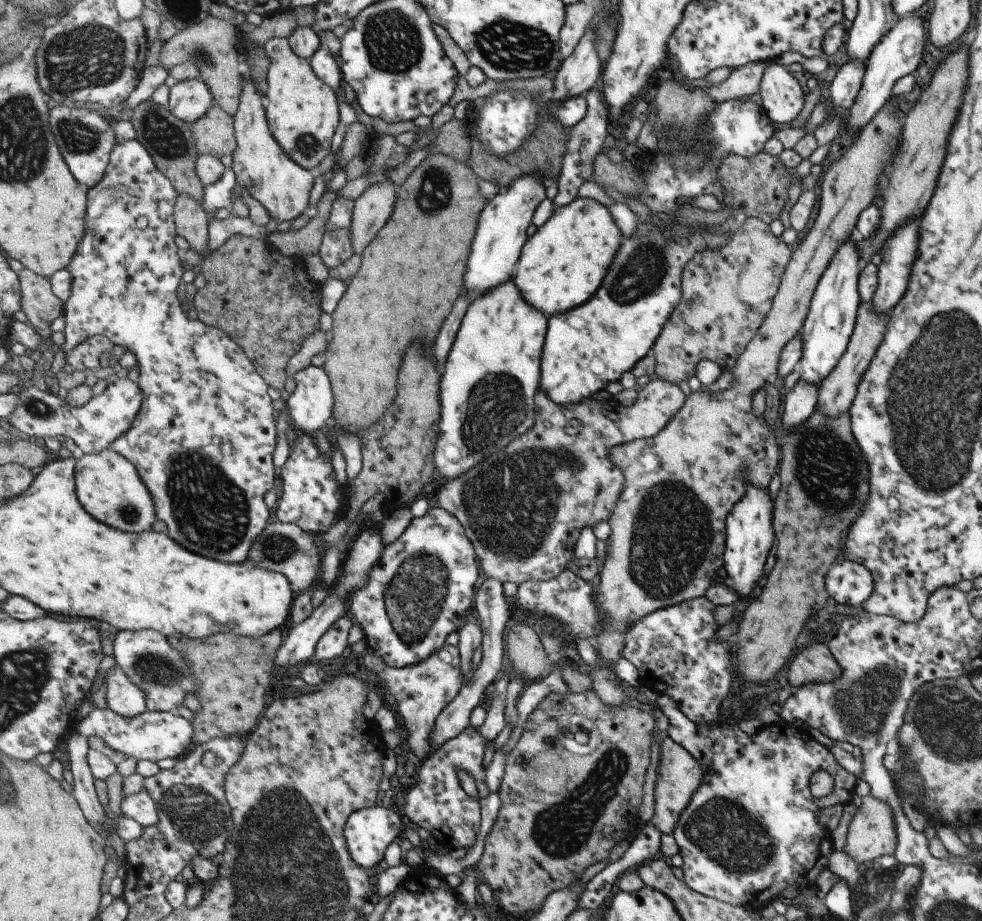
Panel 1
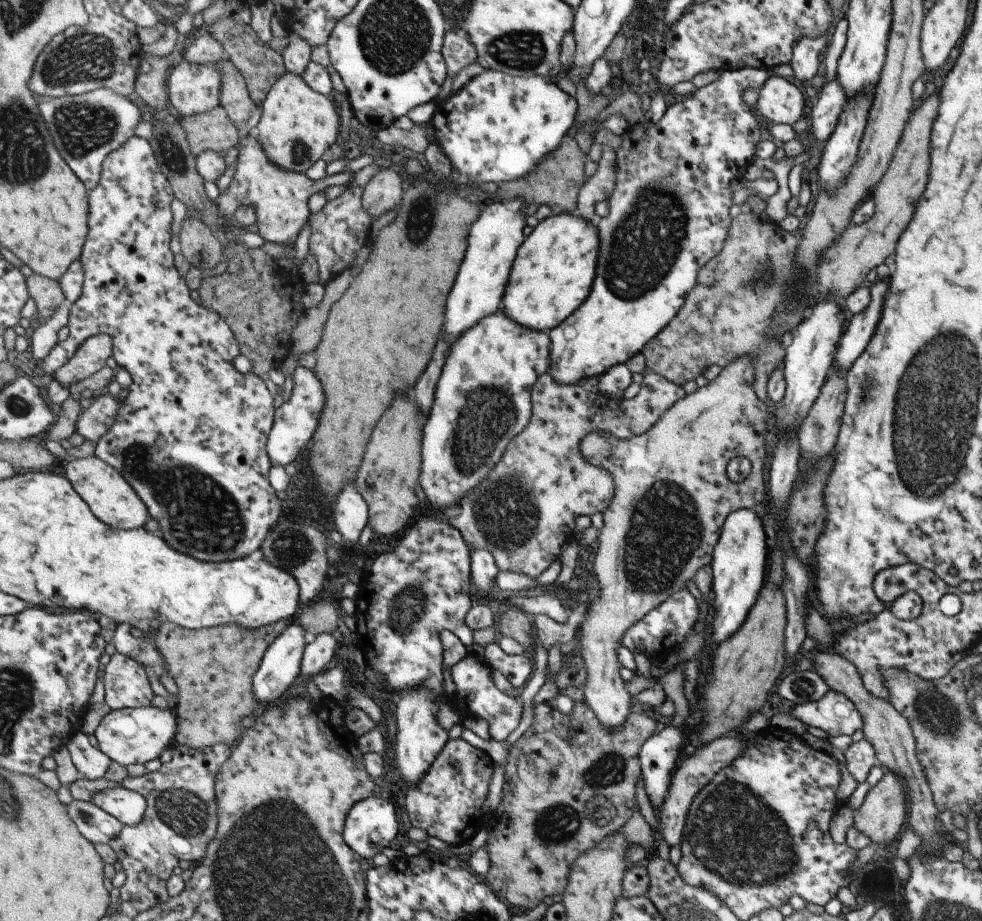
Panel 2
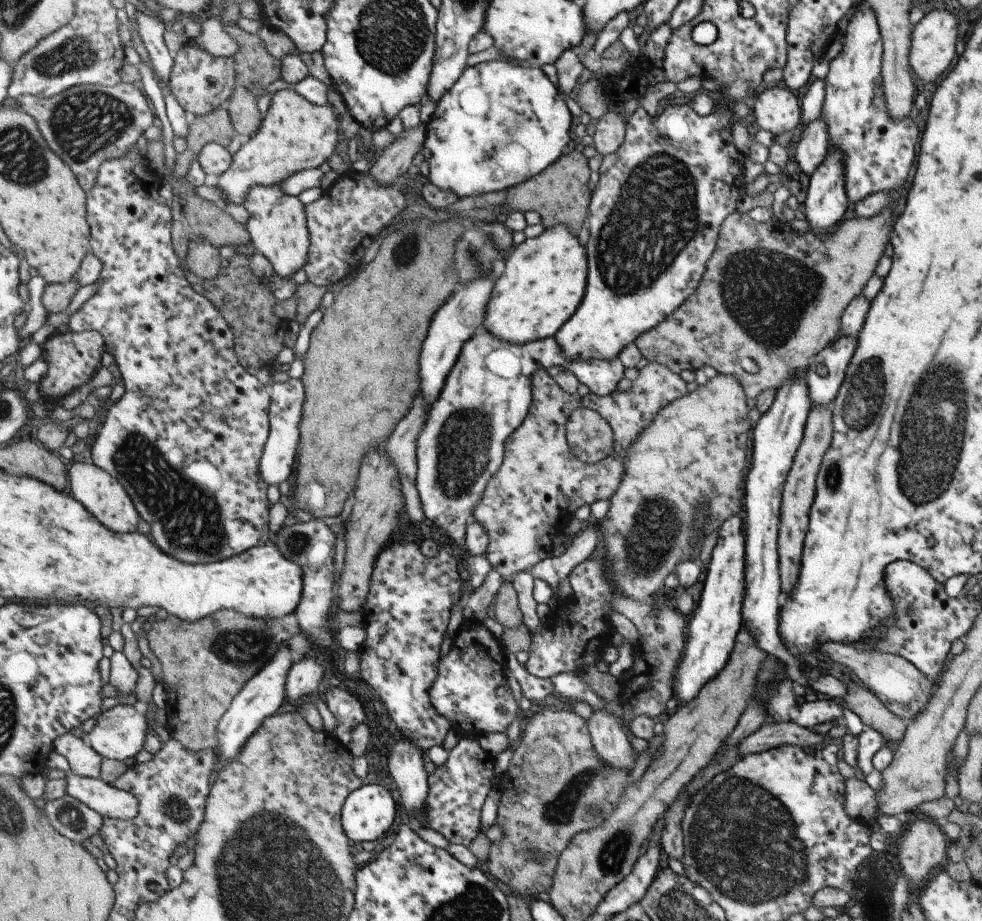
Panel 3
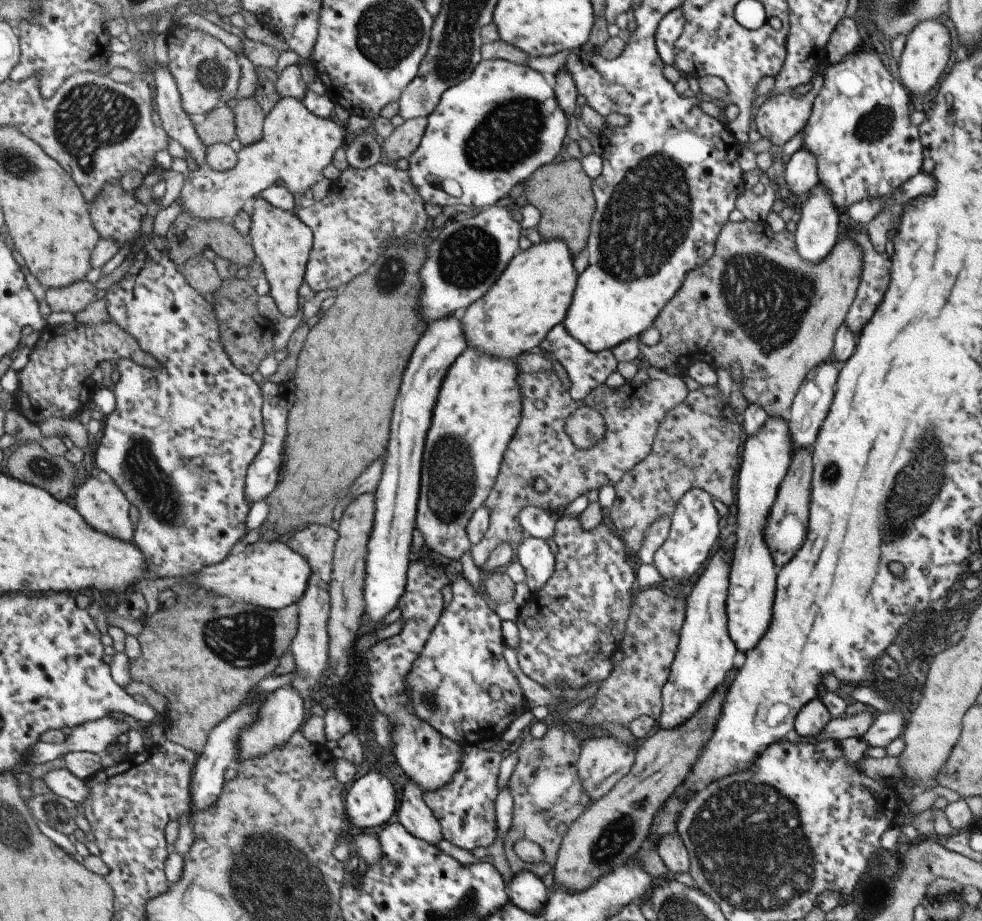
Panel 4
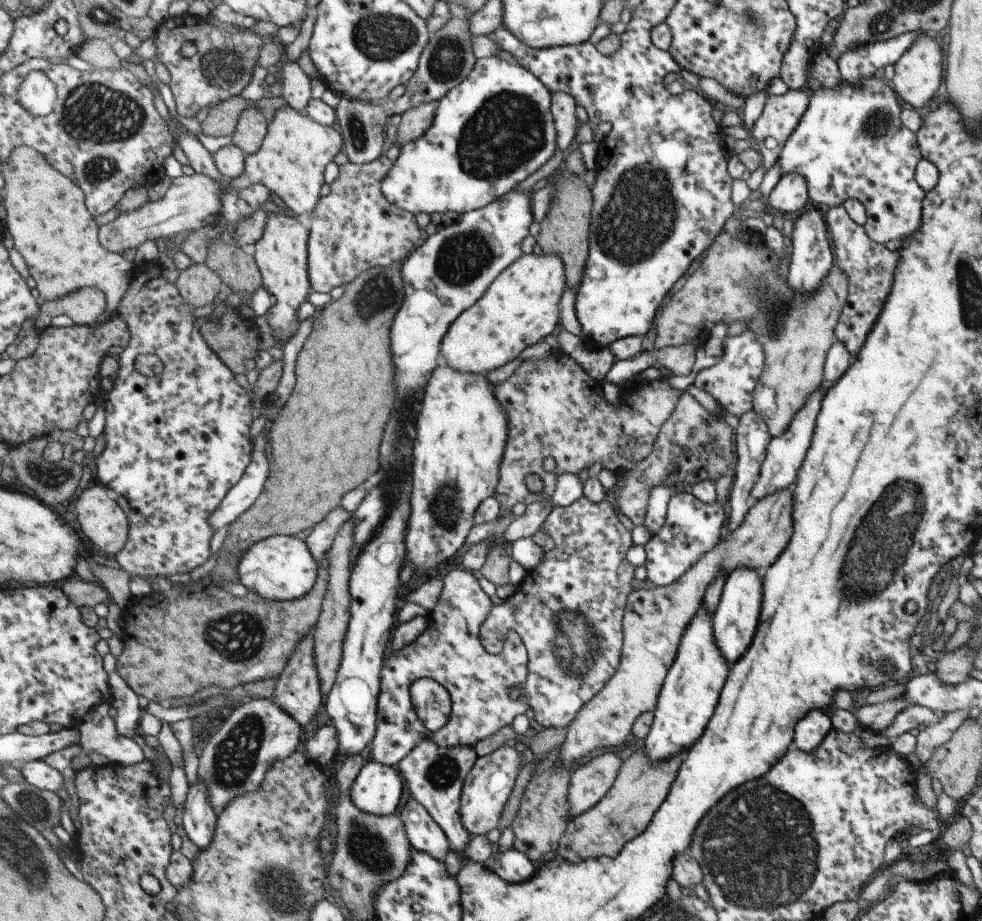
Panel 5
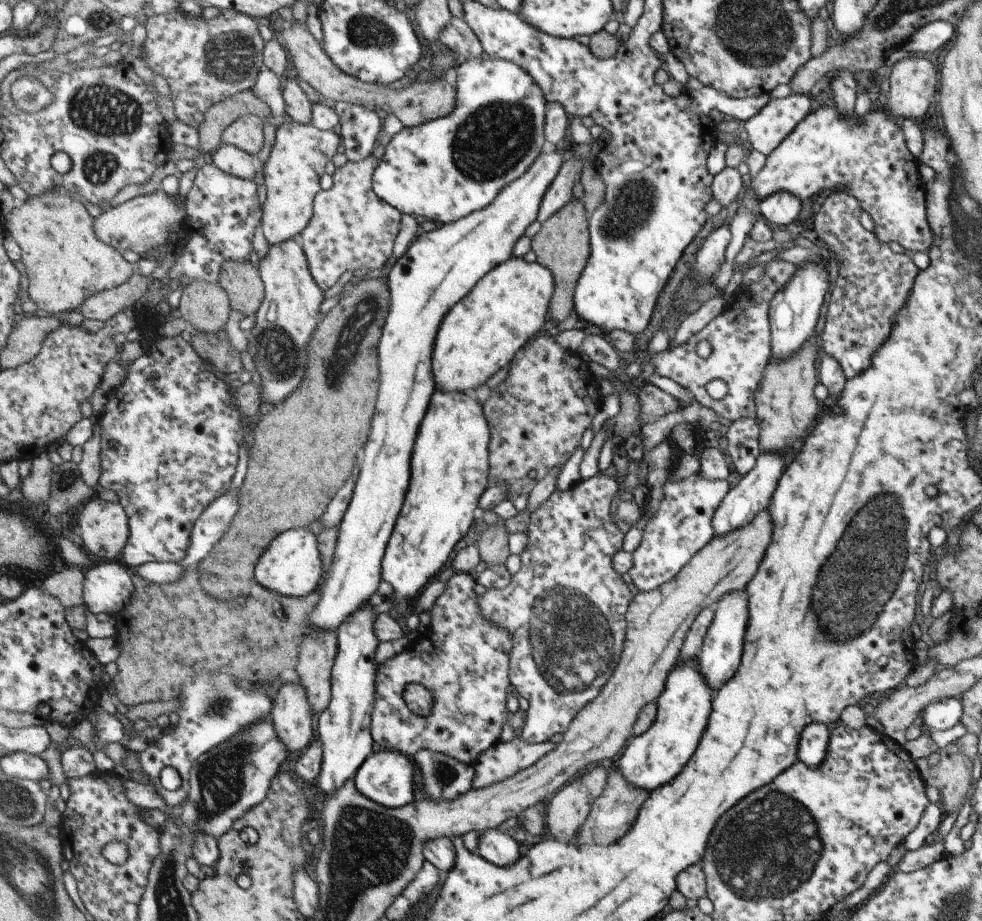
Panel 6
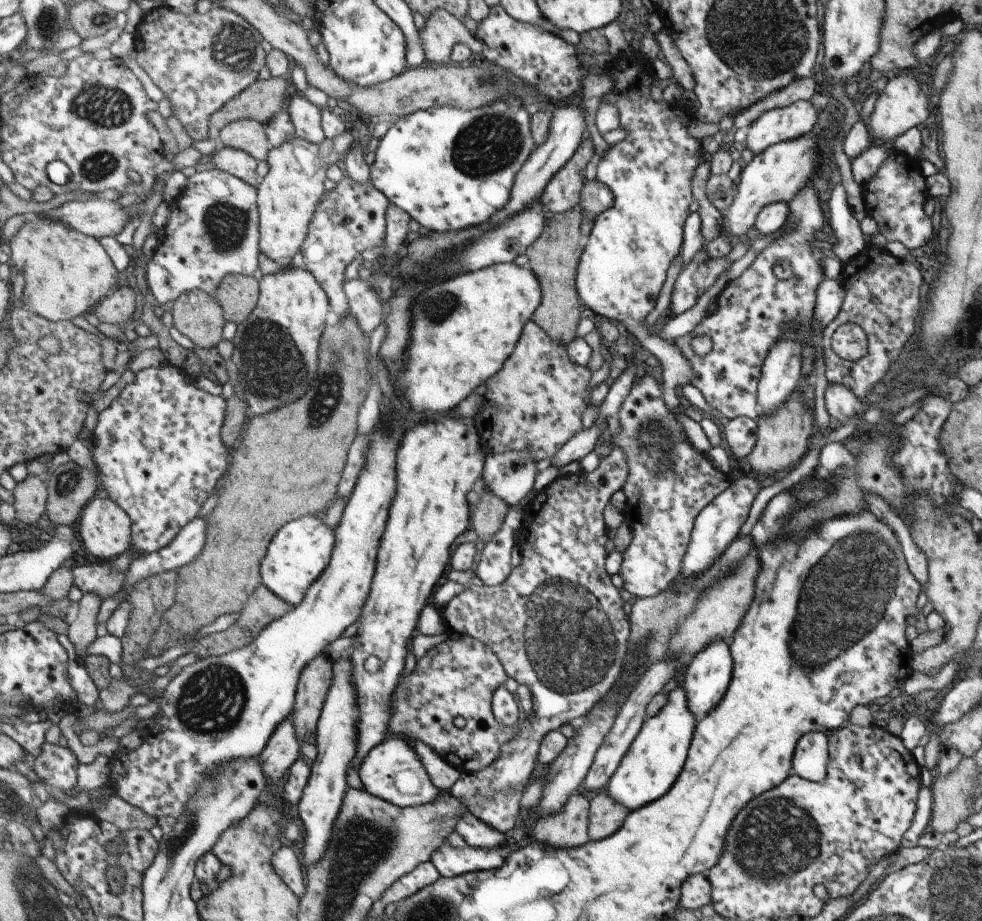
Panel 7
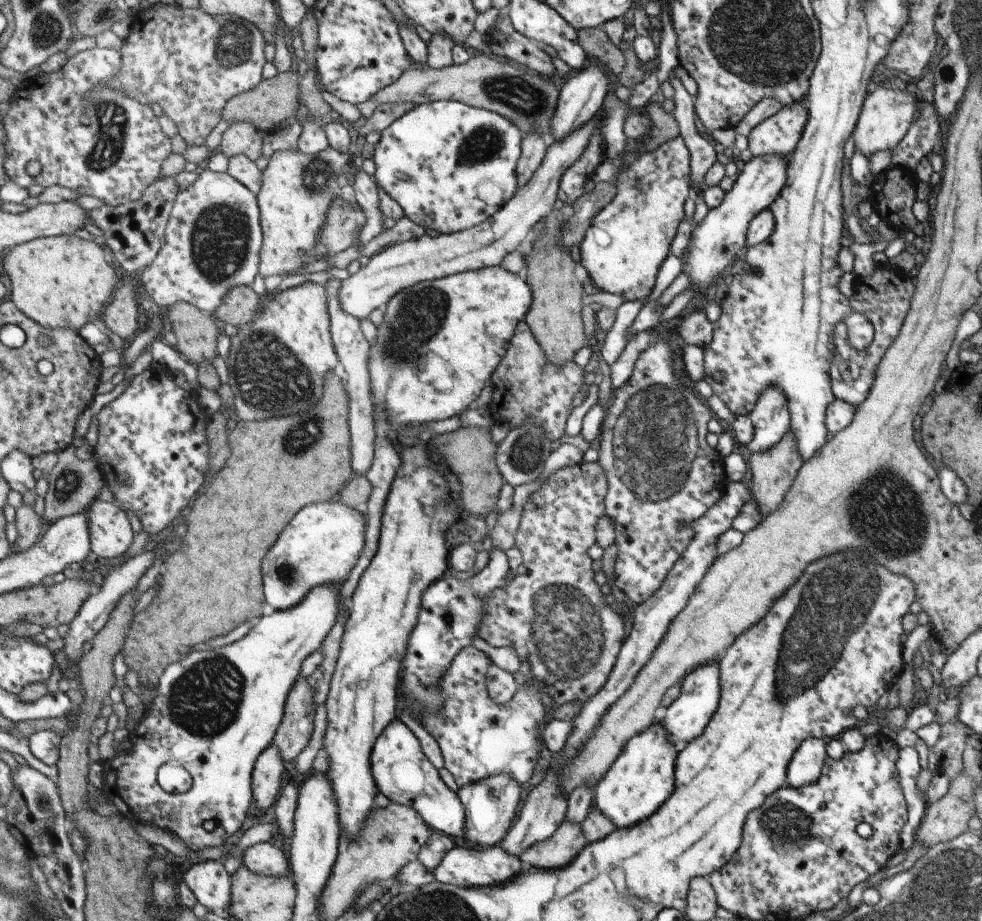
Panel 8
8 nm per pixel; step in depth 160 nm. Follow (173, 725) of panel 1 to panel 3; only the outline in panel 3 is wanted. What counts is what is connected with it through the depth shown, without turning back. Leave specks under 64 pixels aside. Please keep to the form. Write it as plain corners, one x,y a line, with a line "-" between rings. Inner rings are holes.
120,704
100,714
86,740
101,756
122,762
143,751
147,733
152,731
145,713

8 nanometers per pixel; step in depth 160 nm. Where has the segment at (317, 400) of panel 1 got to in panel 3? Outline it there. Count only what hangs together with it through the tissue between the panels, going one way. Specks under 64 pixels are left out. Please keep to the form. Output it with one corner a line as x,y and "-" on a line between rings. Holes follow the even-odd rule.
291,379
284,383
270,383
272,405
270,406
270,438
265,446
265,451
260,464
262,477
269,484
281,484
291,478
293,466
299,452
301,442
301,418
305,406
305,386
300,379

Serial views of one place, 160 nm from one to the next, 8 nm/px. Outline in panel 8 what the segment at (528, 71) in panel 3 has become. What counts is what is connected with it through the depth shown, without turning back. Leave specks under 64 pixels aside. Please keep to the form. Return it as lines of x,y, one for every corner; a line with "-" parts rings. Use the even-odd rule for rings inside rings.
437,101
416,106
412,111
406,112
401,118
391,123
387,130
381,133
380,140
375,145
372,158
375,164
374,177
378,186
403,207
406,216
413,220
413,222
446,235
466,231
490,219
516,195
519,188
518,162
522,158
522,142
524,137
519,125
516,125
511,119
495,111
471,107
459,101

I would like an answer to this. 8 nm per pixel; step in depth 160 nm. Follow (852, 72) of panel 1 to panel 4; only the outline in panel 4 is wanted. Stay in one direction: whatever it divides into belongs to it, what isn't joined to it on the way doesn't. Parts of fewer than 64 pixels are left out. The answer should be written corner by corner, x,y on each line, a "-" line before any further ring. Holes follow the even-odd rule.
803,147
796,150
785,162
784,180
792,199
797,194
808,192
818,182
816,158

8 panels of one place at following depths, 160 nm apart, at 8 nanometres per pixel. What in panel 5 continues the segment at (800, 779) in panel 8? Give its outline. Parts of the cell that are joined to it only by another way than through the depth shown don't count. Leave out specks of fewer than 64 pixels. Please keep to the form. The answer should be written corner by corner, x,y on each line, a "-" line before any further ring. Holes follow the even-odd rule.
813,710
803,716
793,730
793,744
805,754
813,752
821,740
832,730
830,718
824,712

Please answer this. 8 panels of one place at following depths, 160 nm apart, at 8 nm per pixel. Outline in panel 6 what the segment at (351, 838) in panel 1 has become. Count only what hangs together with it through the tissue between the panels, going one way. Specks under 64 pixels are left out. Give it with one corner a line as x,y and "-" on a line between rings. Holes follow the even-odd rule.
381,749
363,763
354,779
359,792
362,792
367,798
387,808
398,809
415,800
413,776
415,776
415,766
411,762
411,758
393,749

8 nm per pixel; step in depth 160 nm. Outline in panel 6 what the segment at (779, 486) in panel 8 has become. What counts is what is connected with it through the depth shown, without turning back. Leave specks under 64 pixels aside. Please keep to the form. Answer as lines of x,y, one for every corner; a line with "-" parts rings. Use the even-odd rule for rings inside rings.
815,335
806,340
794,355
780,361
768,361
758,387
754,392
756,423
759,429
758,445
760,452
787,452
796,448
798,443
809,433
823,406
813,395
813,387
818,380
815,378

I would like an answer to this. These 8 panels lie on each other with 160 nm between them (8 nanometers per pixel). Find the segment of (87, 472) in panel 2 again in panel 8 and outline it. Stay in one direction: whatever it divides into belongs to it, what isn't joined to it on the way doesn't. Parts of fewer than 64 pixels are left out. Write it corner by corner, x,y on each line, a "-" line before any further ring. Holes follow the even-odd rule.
97,500
89,511
92,550
100,558
117,558
135,540
131,520
115,501

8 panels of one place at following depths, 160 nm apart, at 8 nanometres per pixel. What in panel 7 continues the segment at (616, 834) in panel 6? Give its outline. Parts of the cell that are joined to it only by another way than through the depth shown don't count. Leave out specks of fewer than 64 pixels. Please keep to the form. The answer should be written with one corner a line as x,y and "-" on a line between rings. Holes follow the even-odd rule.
605,790
595,792
590,802
589,840
598,841
609,836
609,834
613,834
621,826
621,822
626,820
628,814
628,810
616,800
613,800

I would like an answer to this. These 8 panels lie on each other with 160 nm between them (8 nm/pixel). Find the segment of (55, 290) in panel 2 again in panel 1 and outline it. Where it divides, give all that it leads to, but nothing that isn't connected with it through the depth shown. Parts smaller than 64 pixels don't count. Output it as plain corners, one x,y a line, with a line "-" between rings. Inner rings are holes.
24,267
17,272
22,282
21,310
27,321
42,333
48,333
53,319
63,314
65,302
52,290
48,277

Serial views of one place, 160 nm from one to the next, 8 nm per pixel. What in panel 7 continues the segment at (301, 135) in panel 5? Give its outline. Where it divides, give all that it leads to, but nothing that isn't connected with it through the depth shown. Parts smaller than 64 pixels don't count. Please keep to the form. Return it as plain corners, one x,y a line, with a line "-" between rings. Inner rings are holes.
349,129
335,138
327,137
321,144
293,135
281,146
272,147
267,160
268,173
258,186
260,244
269,258
287,267
301,255
318,204
326,194
327,168
344,159
355,142
356,133

